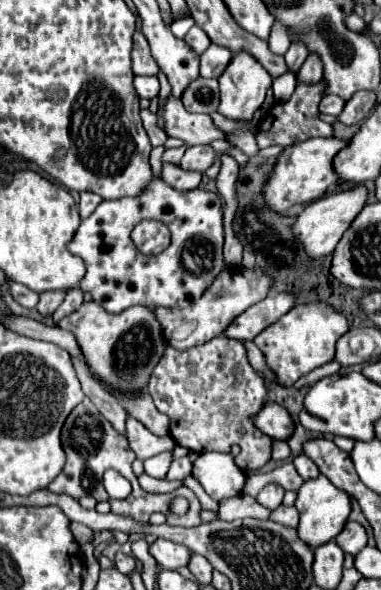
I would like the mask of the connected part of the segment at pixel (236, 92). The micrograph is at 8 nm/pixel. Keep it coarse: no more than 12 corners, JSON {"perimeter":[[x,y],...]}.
{"perimeter":[[237,53],[219,77],[219,113],[249,121],[271,75]]}

